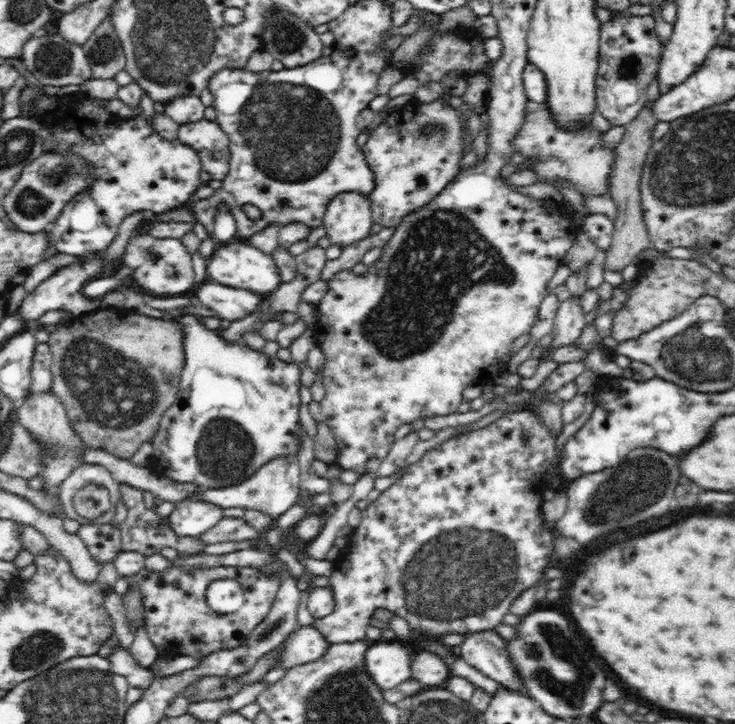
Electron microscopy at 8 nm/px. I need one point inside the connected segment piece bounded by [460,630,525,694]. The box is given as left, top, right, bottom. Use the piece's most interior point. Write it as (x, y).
(486, 651)

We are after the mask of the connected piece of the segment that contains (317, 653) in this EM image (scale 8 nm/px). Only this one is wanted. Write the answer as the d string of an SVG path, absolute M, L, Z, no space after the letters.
M300 626L292 630L280 646L283 653L277 665L292 668L322 658L331 646L314 626Z

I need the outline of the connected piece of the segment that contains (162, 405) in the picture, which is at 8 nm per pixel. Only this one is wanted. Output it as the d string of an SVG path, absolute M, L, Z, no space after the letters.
M102 301L99 302L99 307L98 311L72 318L65 324L50 329L48 343L53 356L52 390L66 410L73 432L86 446L104 450L119 459L129 459L143 443L151 442L158 433L161 416L176 399L185 364L182 348L184 330L180 324L170 320L156 320L144 314L120 316L116 312L108 312Z

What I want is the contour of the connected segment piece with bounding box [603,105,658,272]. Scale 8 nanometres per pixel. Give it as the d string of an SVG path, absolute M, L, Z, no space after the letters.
M651 105L645 106L640 114L625 125L626 132L622 136L622 140L614 146L615 162L610 172L610 182L608 182L608 194L617 206L619 213L617 219L613 222L614 234L610 248L606 250L605 263L603 268L612 270L612 272L622 272L625 266L633 264L636 256L643 250L653 248L650 243L648 229L643 219L642 199L640 199L640 176L642 167L646 163L646 154L654 140L652 139L652 130L658 124L658 119L652 115Z

